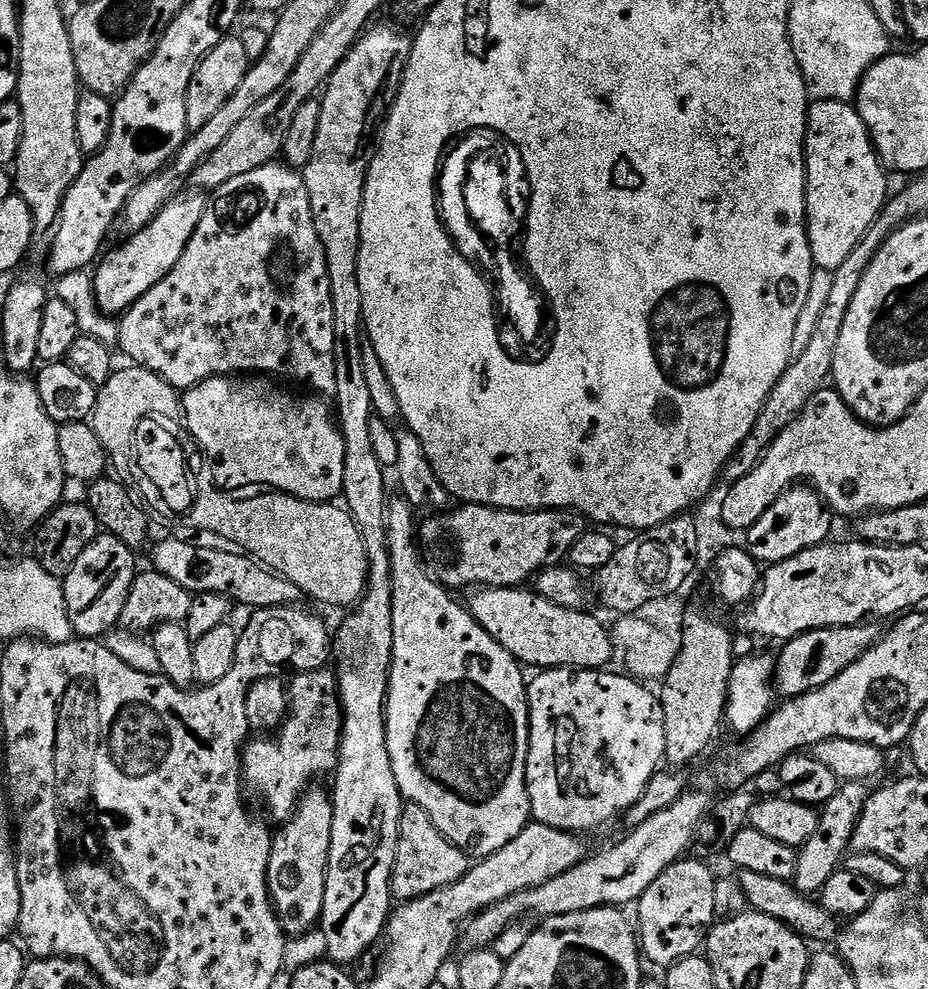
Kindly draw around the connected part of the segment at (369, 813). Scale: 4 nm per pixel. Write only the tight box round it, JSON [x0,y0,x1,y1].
[302,27,413,966]

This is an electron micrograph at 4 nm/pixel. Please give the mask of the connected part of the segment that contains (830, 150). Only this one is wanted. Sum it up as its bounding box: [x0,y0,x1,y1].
[804,100,890,272]

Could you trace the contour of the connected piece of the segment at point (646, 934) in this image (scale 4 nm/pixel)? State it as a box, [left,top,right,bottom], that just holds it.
[638,858,717,966]

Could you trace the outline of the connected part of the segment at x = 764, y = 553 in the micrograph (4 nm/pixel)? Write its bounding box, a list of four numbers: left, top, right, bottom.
[746,486,834,566]

